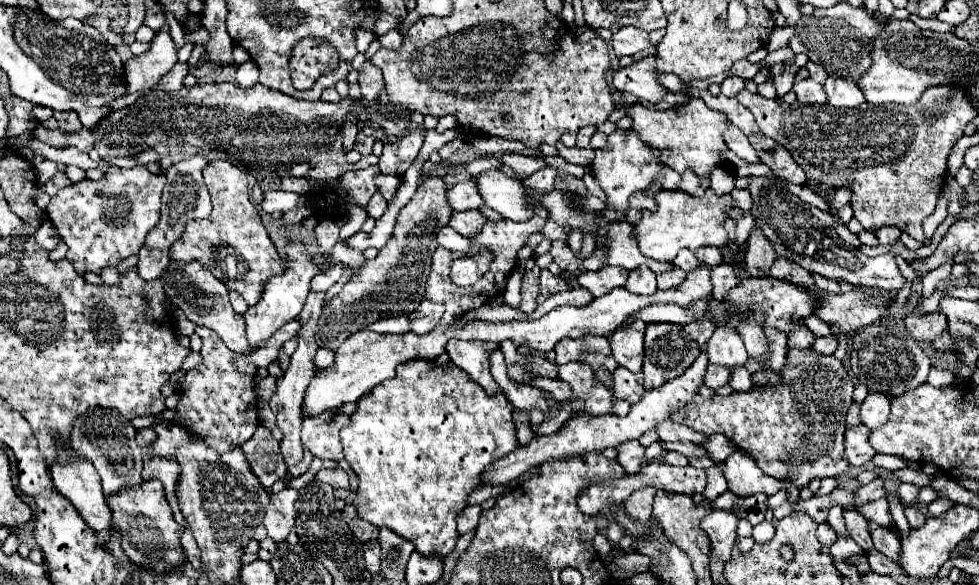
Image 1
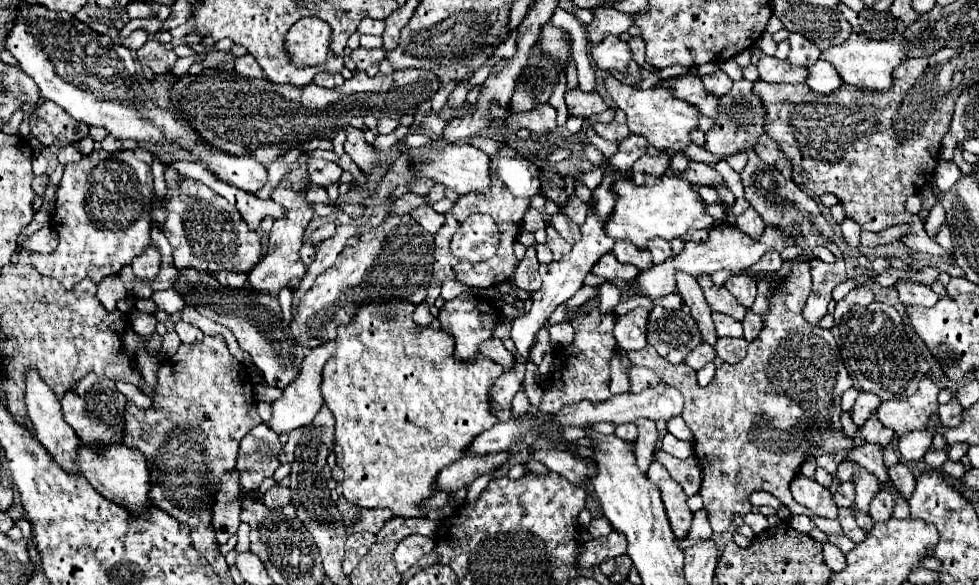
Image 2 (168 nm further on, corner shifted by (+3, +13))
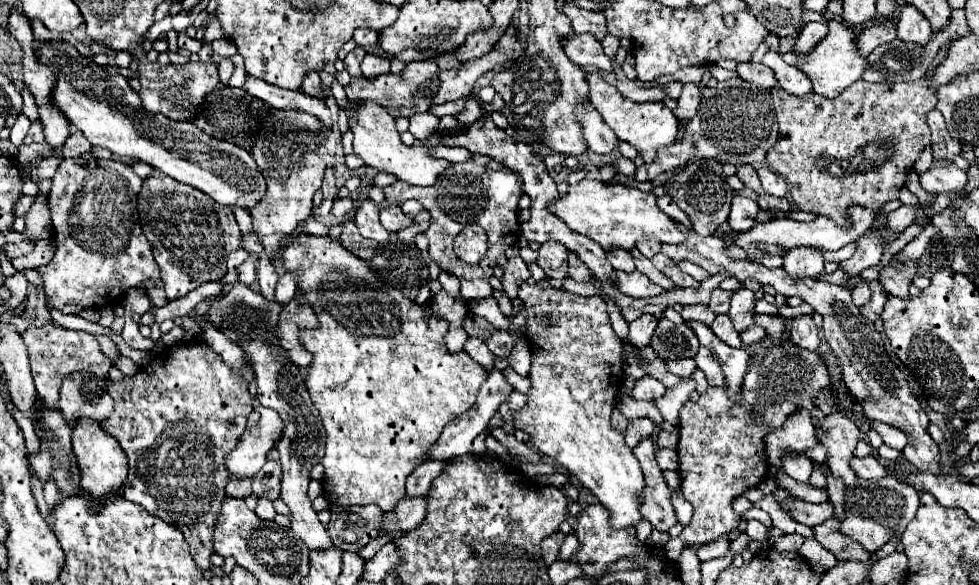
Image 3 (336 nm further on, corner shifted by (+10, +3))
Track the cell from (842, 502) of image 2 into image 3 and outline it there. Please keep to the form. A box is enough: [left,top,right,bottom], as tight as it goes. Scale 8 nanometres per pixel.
[782,498,834,526]

